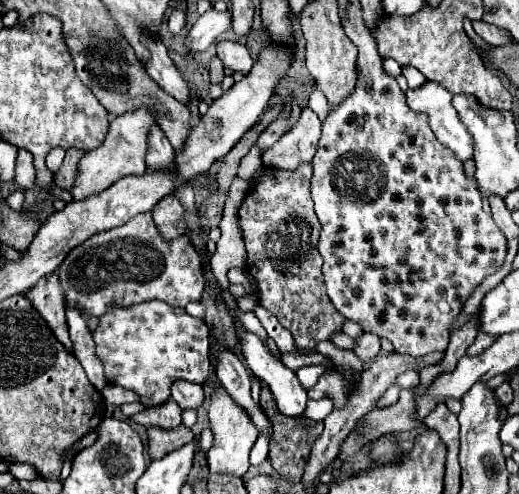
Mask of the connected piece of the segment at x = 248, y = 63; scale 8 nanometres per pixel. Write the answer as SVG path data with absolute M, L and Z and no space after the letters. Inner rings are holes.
M219 41L217 43L217 57L223 61L225 67L233 71L249 73L253 67L253 59L249 55L249 49L237 41Z

